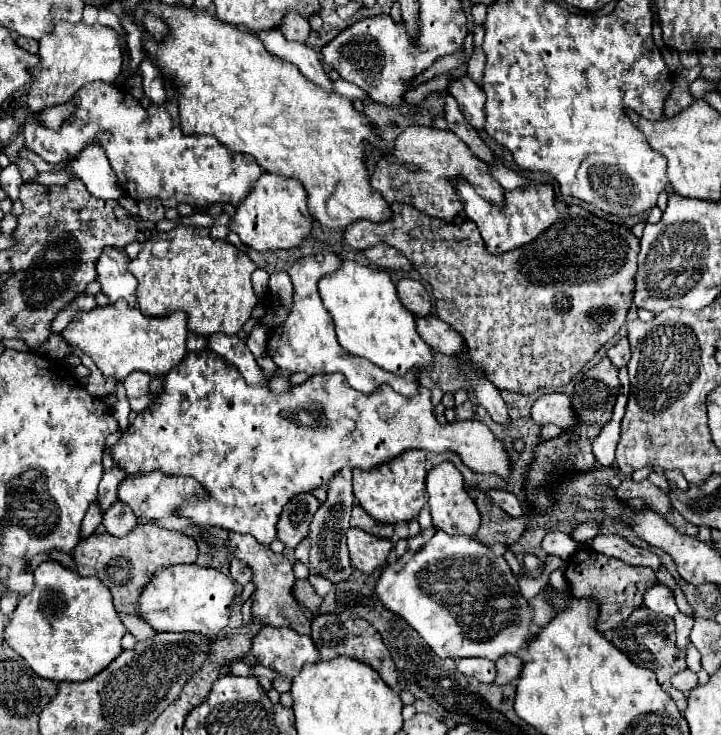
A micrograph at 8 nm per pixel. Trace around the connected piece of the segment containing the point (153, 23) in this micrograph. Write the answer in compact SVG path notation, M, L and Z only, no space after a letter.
M146 15L146 17L144 17L142 27L146 27L154 39L162 39L162 37L168 33L168 27L166 27L160 19L156 19L156 17L152 17L152 15Z

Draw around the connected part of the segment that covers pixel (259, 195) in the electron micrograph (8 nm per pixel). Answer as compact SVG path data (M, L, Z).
M262 173L254 183L254 191L246 195L244 203L238 203L236 215L228 225L244 245L266 251L266 249L290 249L302 243L312 229L312 215L306 207L306 191L294 177Z

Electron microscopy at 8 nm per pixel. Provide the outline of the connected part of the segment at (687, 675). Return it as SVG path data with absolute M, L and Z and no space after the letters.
M684 669L684 671L676 673L676 675L670 679L670 683L672 683L676 689L680 689L682 693L690 693L690 691L696 687L696 681L698 681L698 677L696 677L696 673L692 673L690 669Z

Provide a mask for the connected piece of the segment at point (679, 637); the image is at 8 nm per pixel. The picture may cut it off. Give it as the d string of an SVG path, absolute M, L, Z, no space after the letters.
M678 613L674 617L674 621L676 621L676 645L678 645L680 651L686 651L688 645L690 645L688 635L690 635L690 629L692 629L694 621L692 621L690 615L684 615L684 613Z

